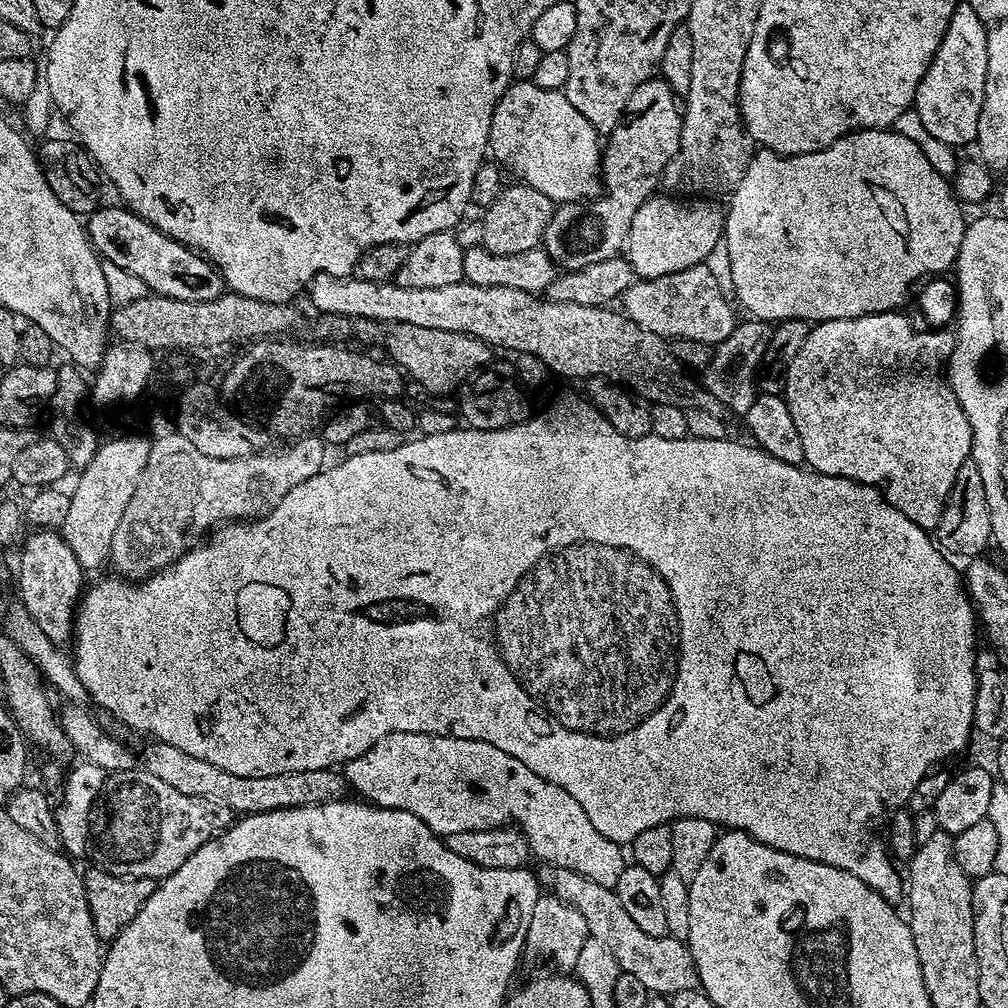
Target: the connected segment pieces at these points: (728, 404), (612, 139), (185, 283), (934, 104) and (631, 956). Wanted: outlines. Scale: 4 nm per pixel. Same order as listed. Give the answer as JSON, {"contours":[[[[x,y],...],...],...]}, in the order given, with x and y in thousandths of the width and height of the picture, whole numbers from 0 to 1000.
{"contours":[[[[738,315],[716,340],[709,342],[706,358],[696,369],[696,380],[712,399],[730,415],[736,415],[752,391],[752,370],[758,359],[758,348],[764,343],[767,322],[761,317]]],[[[648,77],[637,81],[637,85],[633,85],[633,89],[629,89],[629,93],[625,93],[625,101],[621,101],[621,109],[619,116],[613,121],[613,125],[609,125],[607,131],[602,132],[601,138],[597,143],[597,190],[598,192],[590,195],[583,200],[568,200],[566,202],[557,202],[549,209],[546,216],[546,224],[542,224],[538,245],[545,254],[551,256],[555,263],[562,268],[576,266],[577,264],[585,264],[585,260],[597,260],[597,256],[605,256],[606,254],[616,253],[617,247],[622,243],[623,233],[625,232],[626,220],[629,212],[632,212],[633,206],[639,200],[645,197],[649,191],[656,186],[656,175],[662,167],[662,163],[669,157],[674,149],[675,134],[678,131],[679,116],[677,114],[677,103],[670,91],[667,90],[665,84],[657,77]]],[[[100,204],[85,218],[87,237],[106,261],[121,264],[121,268],[133,272],[133,276],[141,276],[148,291],[156,294],[177,296],[181,300],[204,300],[215,298],[220,293],[224,286],[222,277],[199,251],[161,232],[149,220],[127,209],[126,205],[118,205]]],[[[958,2],[949,3],[938,34],[909,90],[907,108],[919,128],[932,140],[945,145],[963,144],[970,129],[970,112],[978,89],[978,38],[980,28]]],[[[540,859],[537,862],[534,869],[539,880],[550,883],[550,888],[558,895],[576,905],[577,910],[581,911],[581,918],[584,919],[584,930],[597,935],[597,938],[601,938],[601,942],[609,946],[616,964],[629,966],[629,970],[633,970],[633,974],[641,978],[643,985],[666,990],[669,986],[673,986],[673,982],[694,980],[692,958],[688,958],[687,943],[683,941],[680,934],[672,933],[665,928],[641,927],[641,923],[635,922],[629,916],[629,911],[621,907],[621,902],[617,899],[617,895],[613,895],[608,882],[593,879],[593,875],[585,875],[585,871],[569,863],[551,862],[547,859]]]]}

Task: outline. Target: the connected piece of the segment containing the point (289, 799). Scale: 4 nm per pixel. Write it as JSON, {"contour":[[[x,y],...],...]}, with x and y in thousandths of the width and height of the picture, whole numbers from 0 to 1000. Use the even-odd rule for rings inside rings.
{"contour":[[[151,736],[144,744],[142,761],[149,768],[161,772],[161,776],[173,780],[173,784],[188,788],[188,792],[212,792],[212,796],[228,800],[228,804],[238,810],[322,798],[328,794],[338,793],[342,789],[341,784],[343,785],[340,769],[327,762],[267,770],[237,770],[228,768],[228,764],[220,764],[220,760],[212,760],[212,756],[192,752],[192,748],[184,748],[174,740],[158,736]]]}

